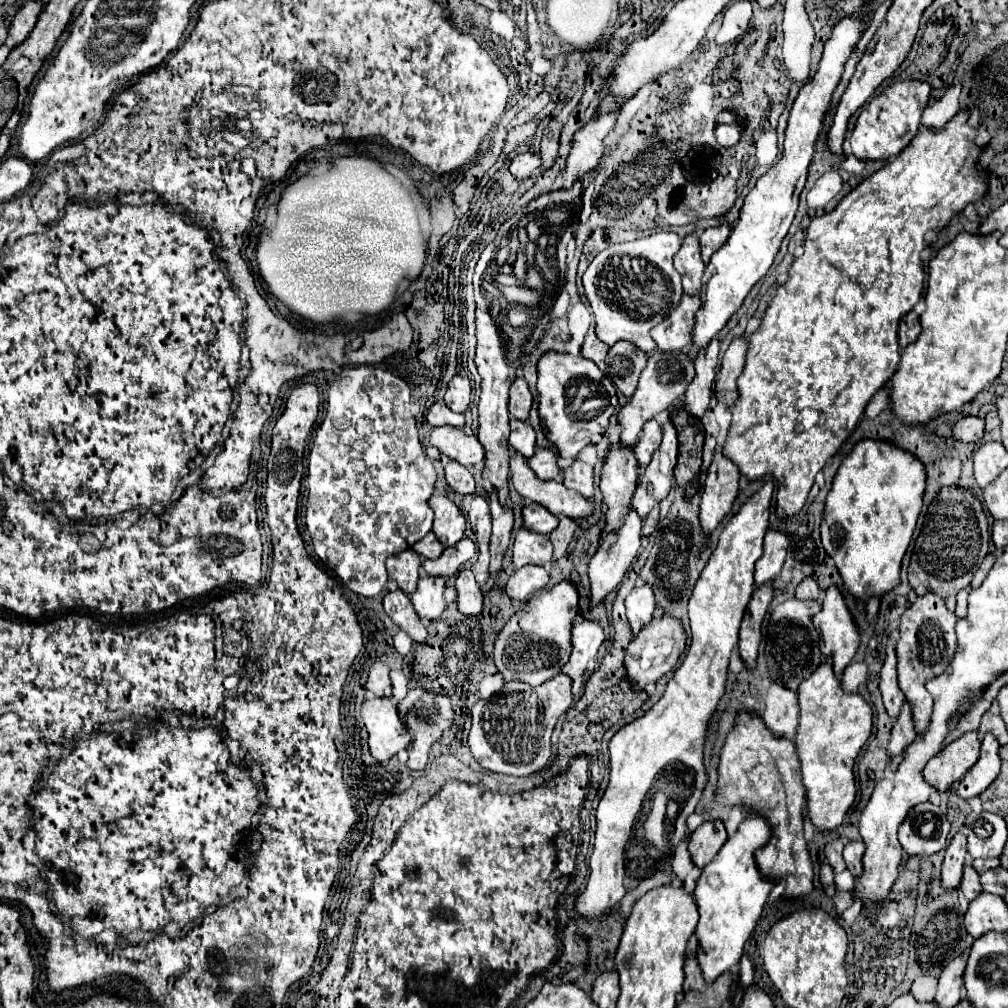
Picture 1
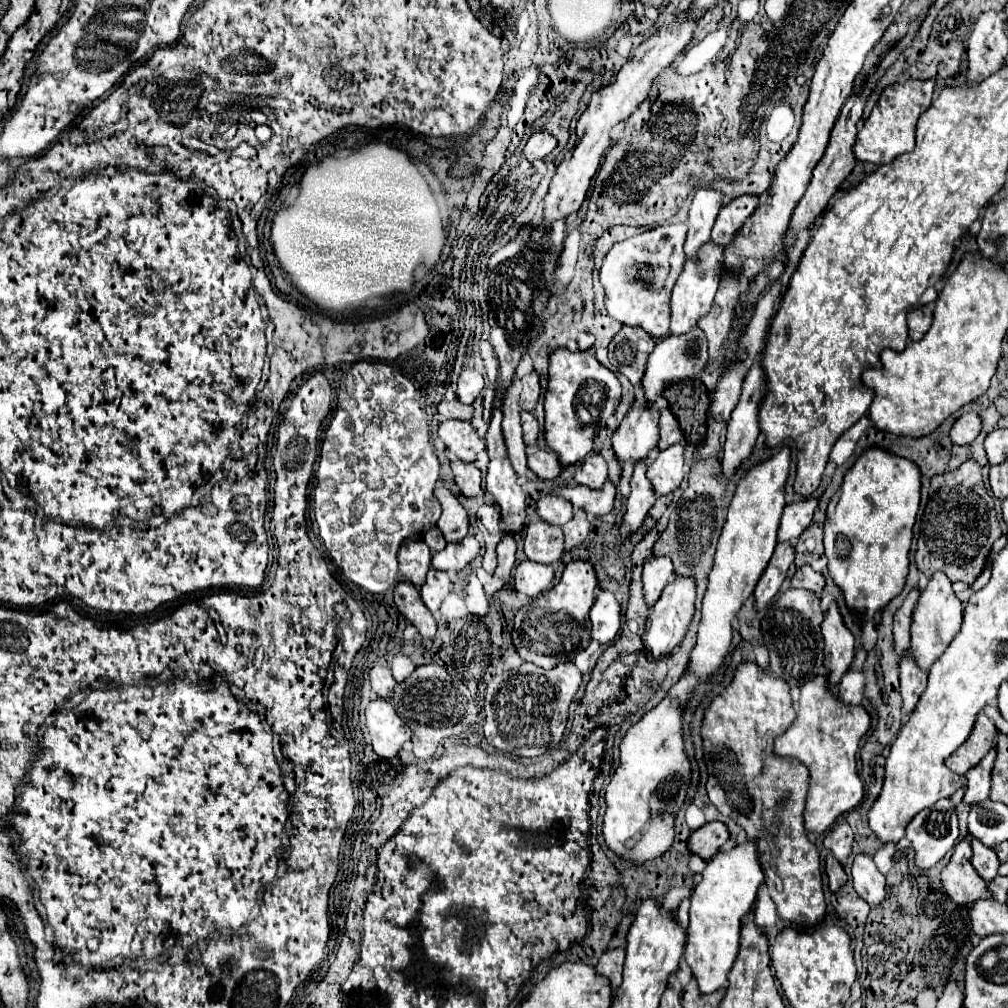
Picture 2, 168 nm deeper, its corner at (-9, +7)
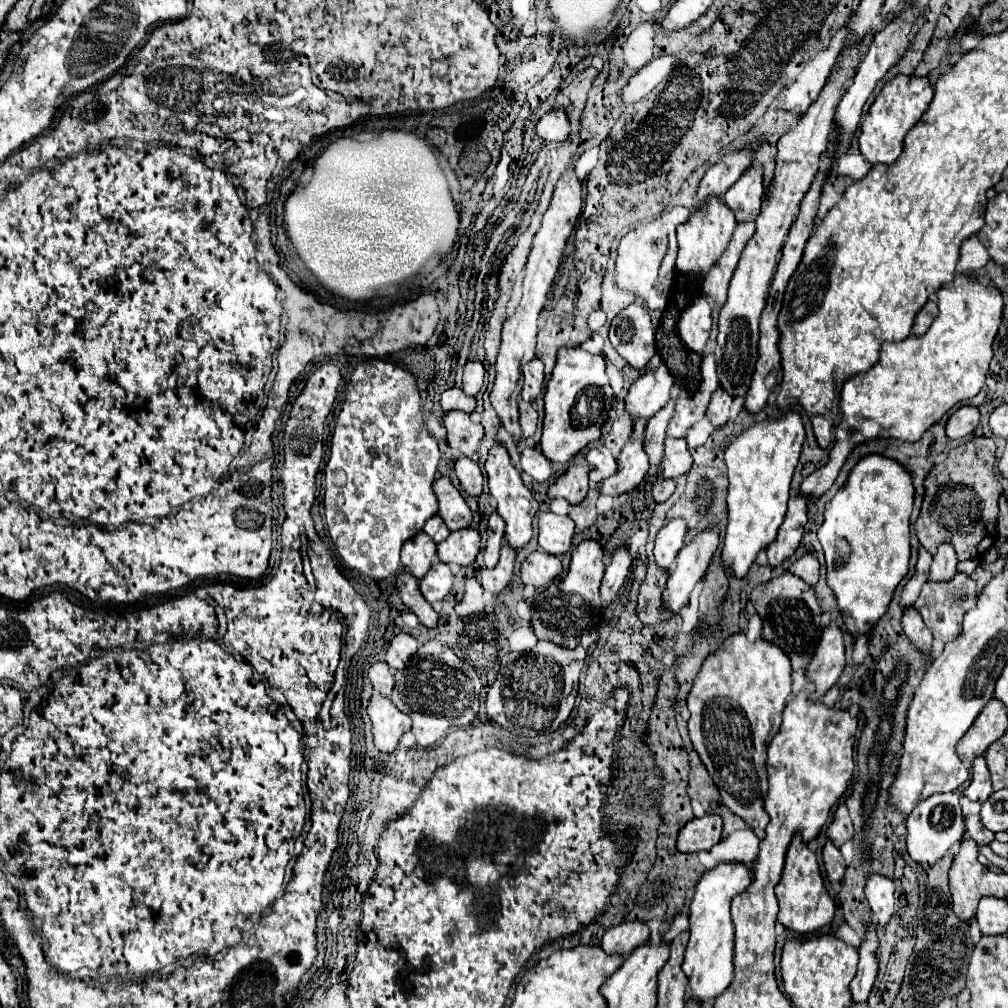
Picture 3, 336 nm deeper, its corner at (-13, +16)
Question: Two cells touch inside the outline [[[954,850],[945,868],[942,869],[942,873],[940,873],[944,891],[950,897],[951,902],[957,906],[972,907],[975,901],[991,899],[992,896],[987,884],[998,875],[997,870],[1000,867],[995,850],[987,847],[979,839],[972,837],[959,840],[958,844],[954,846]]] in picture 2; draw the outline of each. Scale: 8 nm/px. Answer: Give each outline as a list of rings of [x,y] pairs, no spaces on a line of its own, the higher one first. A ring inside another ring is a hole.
[[[970,837],[959,840],[954,850],[940,873],[944,891],[951,902],[957,906],[972,907],[975,901],[991,899],[988,882],[985,882],[971,865],[973,851]]]
[[[970,837],[973,856],[971,857],[971,865],[975,872],[979,873],[985,882],[992,881],[998,875],[1000,862],[995,854],[995,850],[983,844],[979,839]]]

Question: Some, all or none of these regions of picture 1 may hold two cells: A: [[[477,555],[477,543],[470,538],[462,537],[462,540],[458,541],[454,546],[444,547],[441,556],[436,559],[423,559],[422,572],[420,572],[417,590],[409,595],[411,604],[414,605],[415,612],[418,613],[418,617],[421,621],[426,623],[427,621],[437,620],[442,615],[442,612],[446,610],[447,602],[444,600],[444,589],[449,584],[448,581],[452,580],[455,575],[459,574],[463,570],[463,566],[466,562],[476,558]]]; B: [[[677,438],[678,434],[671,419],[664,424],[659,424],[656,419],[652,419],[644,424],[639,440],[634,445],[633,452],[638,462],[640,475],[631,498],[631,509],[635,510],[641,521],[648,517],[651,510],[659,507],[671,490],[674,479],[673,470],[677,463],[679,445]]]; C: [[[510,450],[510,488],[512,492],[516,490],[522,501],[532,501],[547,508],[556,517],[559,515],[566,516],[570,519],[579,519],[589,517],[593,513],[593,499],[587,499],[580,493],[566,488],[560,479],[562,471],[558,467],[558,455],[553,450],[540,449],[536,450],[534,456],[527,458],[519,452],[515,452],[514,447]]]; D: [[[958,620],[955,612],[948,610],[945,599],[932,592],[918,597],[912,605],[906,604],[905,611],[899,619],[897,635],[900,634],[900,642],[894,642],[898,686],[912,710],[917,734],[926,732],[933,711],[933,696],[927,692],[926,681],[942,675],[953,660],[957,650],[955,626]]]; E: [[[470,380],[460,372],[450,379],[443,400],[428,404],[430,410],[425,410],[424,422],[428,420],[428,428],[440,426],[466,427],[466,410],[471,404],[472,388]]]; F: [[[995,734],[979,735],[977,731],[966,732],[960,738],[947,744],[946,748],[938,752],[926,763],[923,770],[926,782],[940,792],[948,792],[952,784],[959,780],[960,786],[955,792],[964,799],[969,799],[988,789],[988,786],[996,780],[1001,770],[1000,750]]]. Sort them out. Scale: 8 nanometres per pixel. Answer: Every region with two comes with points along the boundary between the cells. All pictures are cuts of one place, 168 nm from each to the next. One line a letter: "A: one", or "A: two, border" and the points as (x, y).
A: two, border (422, 572), (441, 576), (448, 580)
B: two, border (660, 424), (660, 443), (651, 455), (646, 467), (640, 472)
C: two, border (527, 459), (527, 465), (540, 479), (560, 479)
D: one
E: two, border (444, 400), (453, 411), (464, 413)
F: two, border (982, 736), (977, 759), (959, 781)

